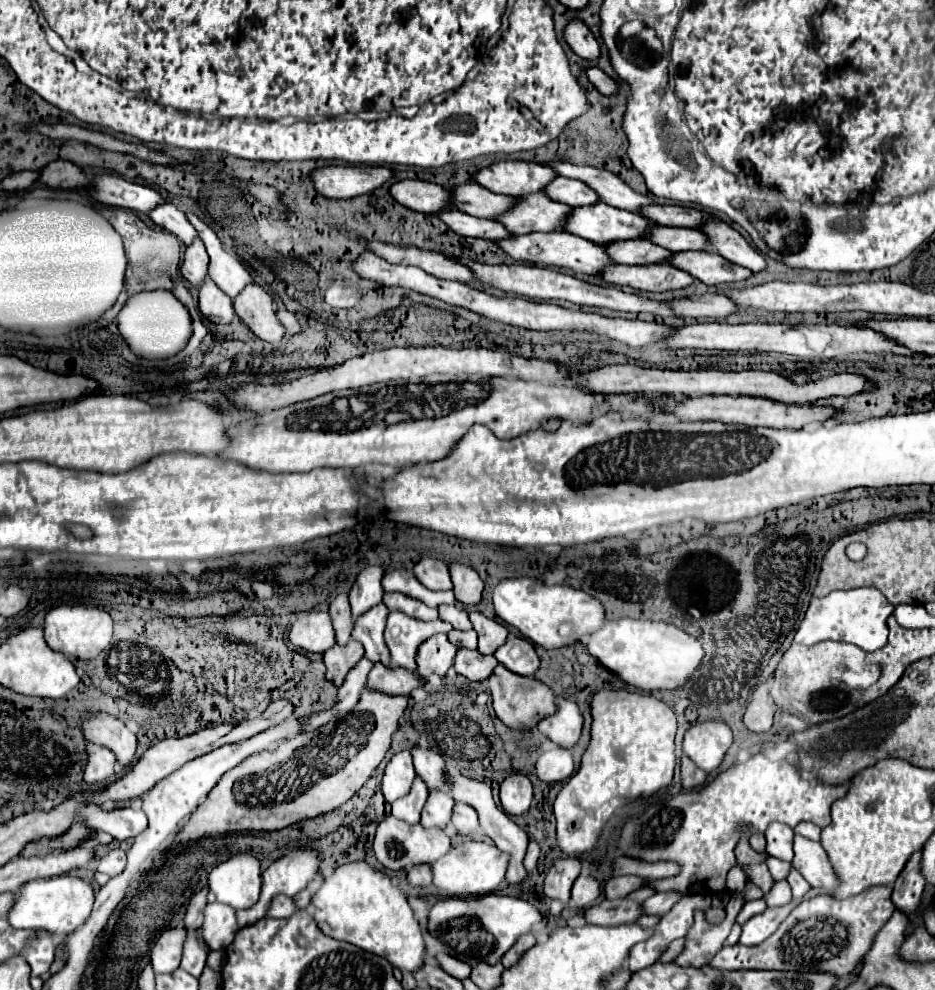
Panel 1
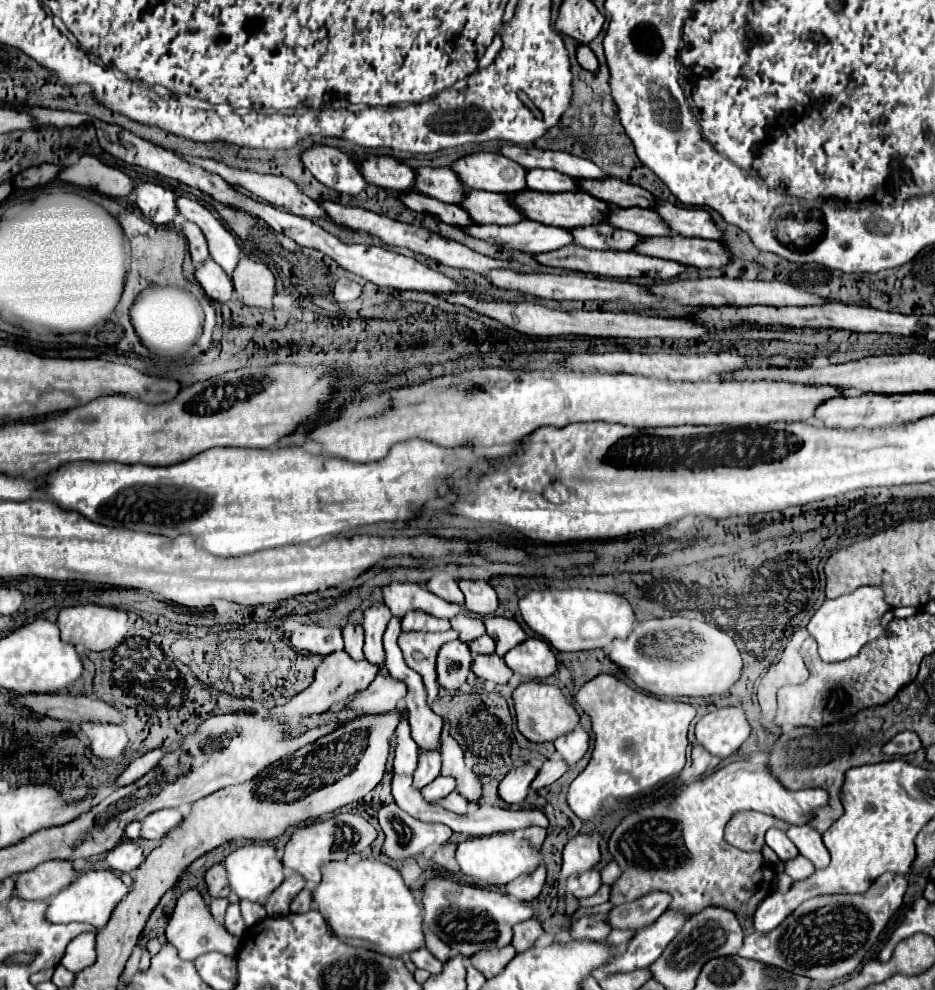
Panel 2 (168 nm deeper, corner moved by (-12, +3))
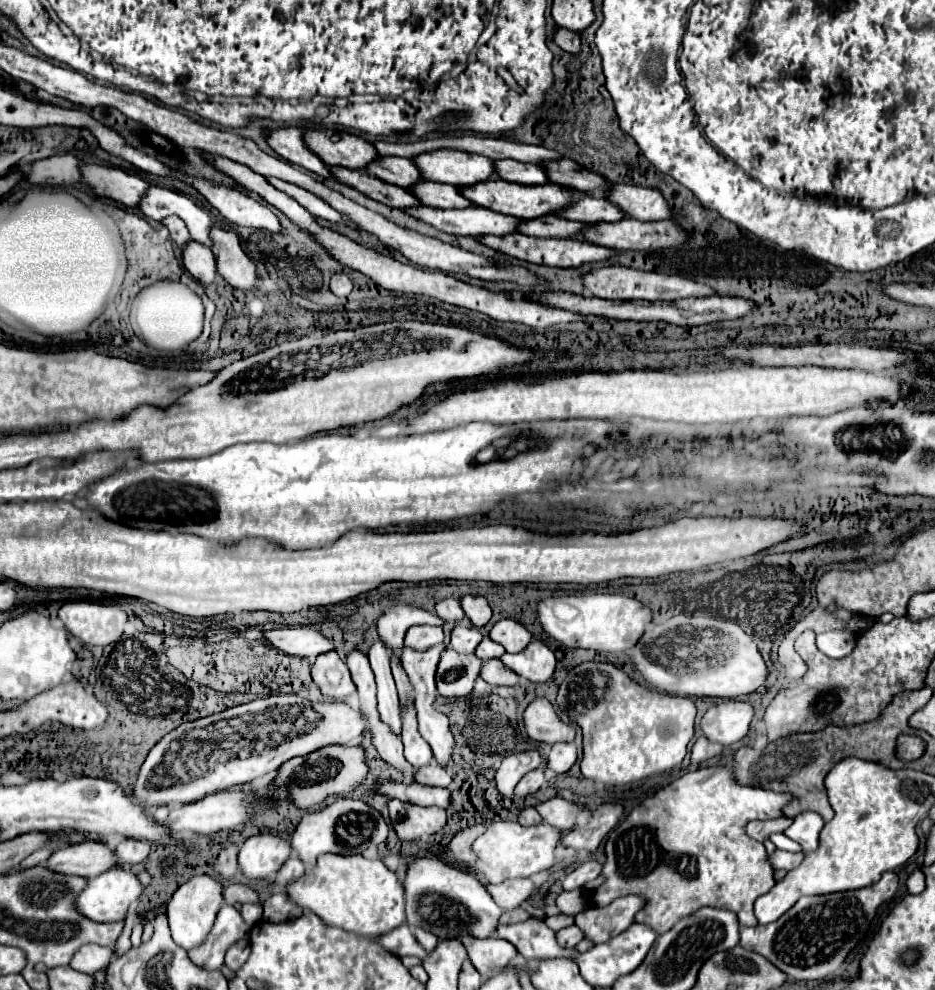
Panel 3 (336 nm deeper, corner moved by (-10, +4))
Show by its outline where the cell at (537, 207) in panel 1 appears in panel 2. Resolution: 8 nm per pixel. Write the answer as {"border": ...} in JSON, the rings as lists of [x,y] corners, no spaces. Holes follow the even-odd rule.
{"border":[[[469,189],[467,199],[459,203],[475,223],[495,223],[495,225],[511,225],[519,223],[525,217],[513,207],[509,195],[489,193],[489,191],[475,191]]]}

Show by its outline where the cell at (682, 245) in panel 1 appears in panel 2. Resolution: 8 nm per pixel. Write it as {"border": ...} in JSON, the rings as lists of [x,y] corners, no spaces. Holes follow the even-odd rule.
{"border":[[[615,207],[615,211],[611,211],[611,225],[633,231],[643,237],[671,235],[671,229],[655,215],[655,211],[647,211],[641,207],[627,207],[627,209]]]}

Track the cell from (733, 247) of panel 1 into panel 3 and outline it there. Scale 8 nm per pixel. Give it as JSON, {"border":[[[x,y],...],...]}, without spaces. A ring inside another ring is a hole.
{"border":[[[615,184],[613,194],[603,194],[603,196],[613,204],[621,206],[621,210],[625,210],[631,218],[641,222],[659,222],[675,218],[673,210],[667,206],[661,192],[653,188]]]}

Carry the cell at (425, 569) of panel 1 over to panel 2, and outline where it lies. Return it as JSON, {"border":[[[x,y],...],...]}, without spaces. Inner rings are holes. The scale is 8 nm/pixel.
{"border":[[[435,577],[435,579],[431,579],[431,581],[427,583],[427,589],[433,591],[433,595],[439,595],[441,599],[447,599],[449,603],[459,603],[459,605],[465,603],[465,601],[463,601],[463,593],[461,593],[461,589],[457,587],[457,581],[453,581],[453,579]]]}

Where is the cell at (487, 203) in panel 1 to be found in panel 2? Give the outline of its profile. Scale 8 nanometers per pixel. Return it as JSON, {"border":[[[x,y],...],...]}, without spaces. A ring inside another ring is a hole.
{"border":[[[419,167],[415,171],[419,173],[415,191],[443,203],[459,203],[463,199],[465,187],[449,167]]]}

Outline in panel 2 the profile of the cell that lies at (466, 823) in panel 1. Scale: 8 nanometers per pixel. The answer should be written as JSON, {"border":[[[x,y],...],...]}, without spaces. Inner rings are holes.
{"border":[[[453,791],[451,795],[439,799],[439,803],[433,803],[433,805],[443,805],[443,809],[449,809],[453,813],[467,813],[469,811],[467,799],[463,799],[463,795],[459,795],[457,791]]]}

